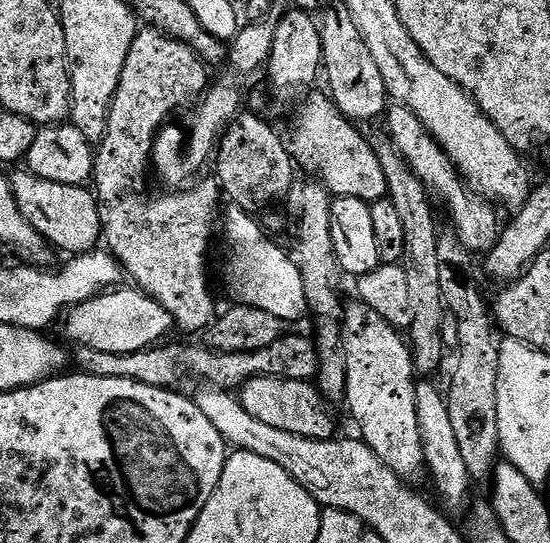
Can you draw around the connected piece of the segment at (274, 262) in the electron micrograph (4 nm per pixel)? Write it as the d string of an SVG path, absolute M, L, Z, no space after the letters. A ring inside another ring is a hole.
M230 206L223 215L225 243L229 246L229 264L225 267L225 279L229 282L229 291L238 304L264 309L286 324L296 319L305 319L307 308L303 293L303 277L299 277L294 256L289 255L277 243L265 236L265 231L256 223L248 211Z

